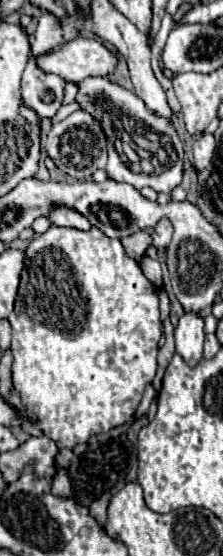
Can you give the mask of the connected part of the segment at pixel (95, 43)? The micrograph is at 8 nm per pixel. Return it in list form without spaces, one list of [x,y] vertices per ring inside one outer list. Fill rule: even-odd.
[[[76,38],[70,44],[40,56],[38,66],[44,72],[58,74],[66,82],[82,82],[90,76],[110,76],[118,66],[118,56],[96,38]]]

